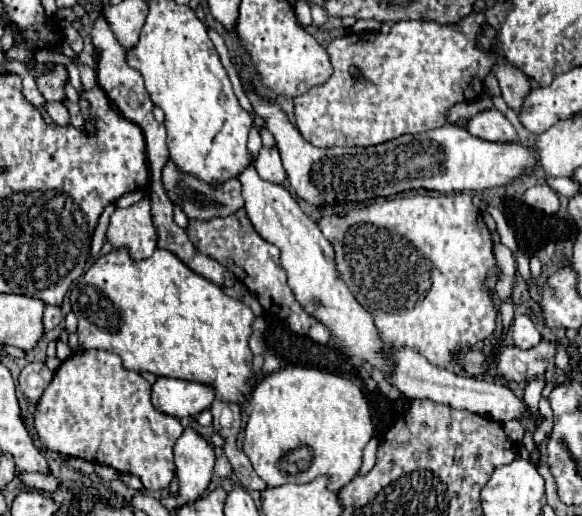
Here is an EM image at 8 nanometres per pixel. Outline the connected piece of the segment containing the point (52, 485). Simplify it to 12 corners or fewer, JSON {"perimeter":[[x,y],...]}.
{"perimeter":[[21,472],[27,488],[55,492],[61,480],[53,474]]}

